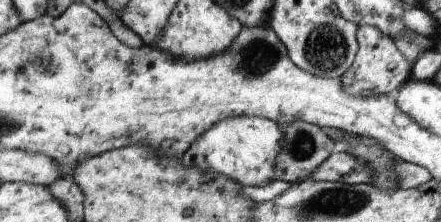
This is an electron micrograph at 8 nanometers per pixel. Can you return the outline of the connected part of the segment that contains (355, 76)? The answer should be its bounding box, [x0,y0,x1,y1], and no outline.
[338,26,411,96]

